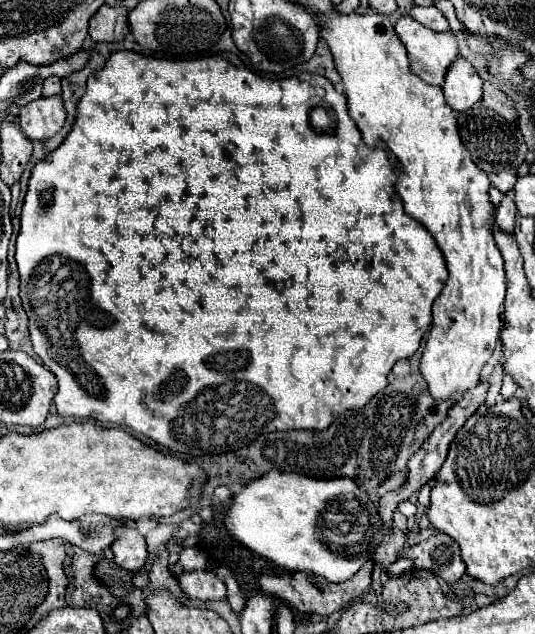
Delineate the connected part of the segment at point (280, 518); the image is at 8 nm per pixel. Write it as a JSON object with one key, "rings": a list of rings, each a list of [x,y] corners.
{"rings":[[[269,471],[261,479],[247,483],[241,493],[233,495],[231,509],[225,517],[225,527],[247,549],[277,563],[279,567],[285,567],[289,571],[311,571],[331,583],[351,579],[385,541],[385,529],[379,519],[377,505],[373,505],[369,495],[361,489],[357,499],[357,483],[353,479],[313,479],[283,471]]]}

